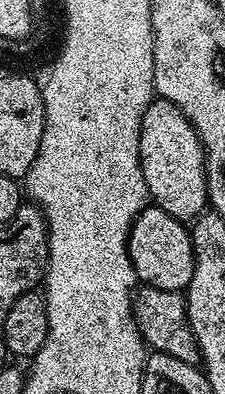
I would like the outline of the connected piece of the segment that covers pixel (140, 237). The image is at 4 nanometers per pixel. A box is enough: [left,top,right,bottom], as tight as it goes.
[127,203,195,293]

